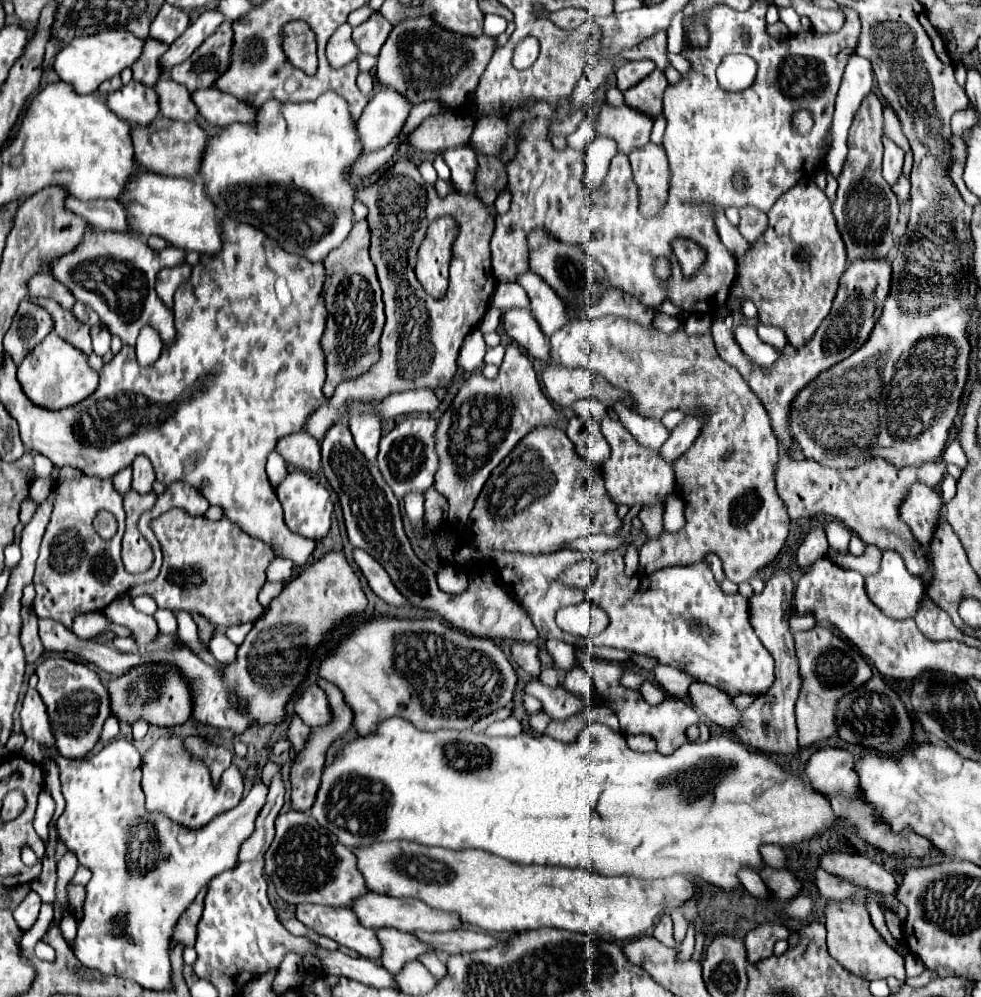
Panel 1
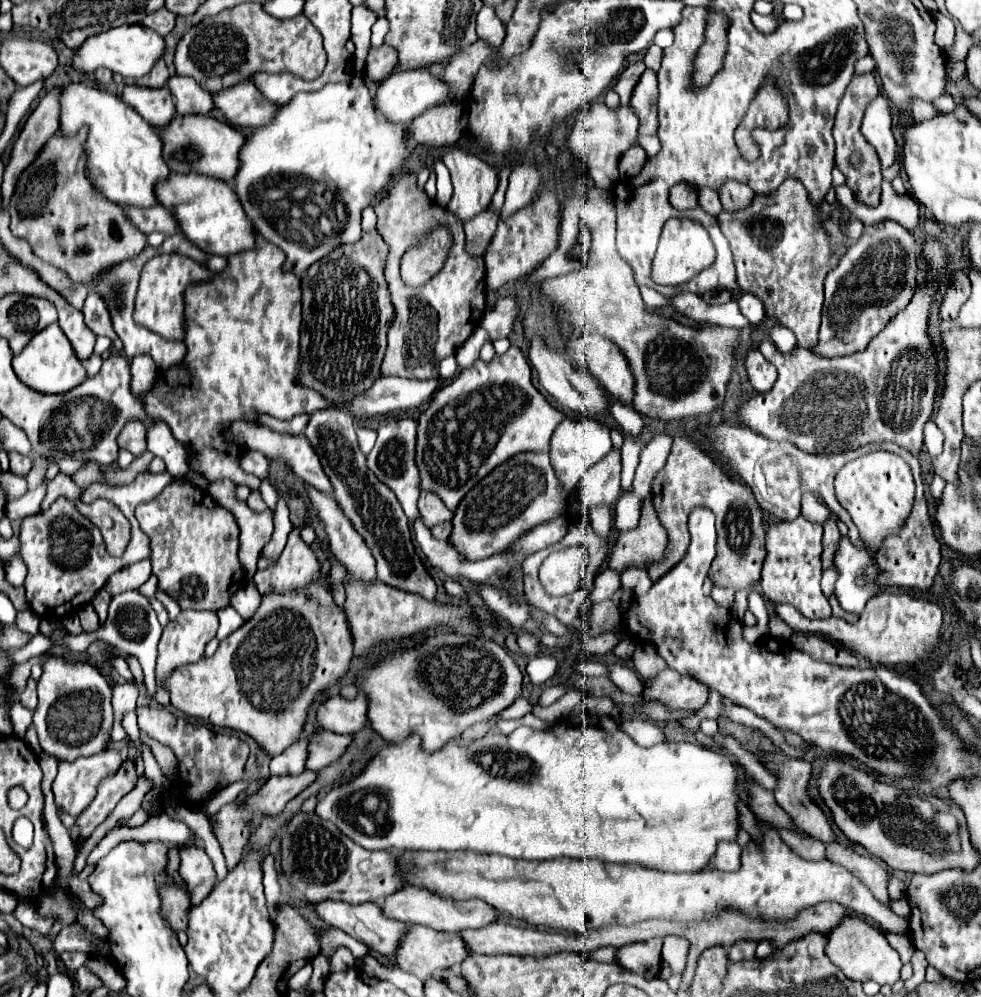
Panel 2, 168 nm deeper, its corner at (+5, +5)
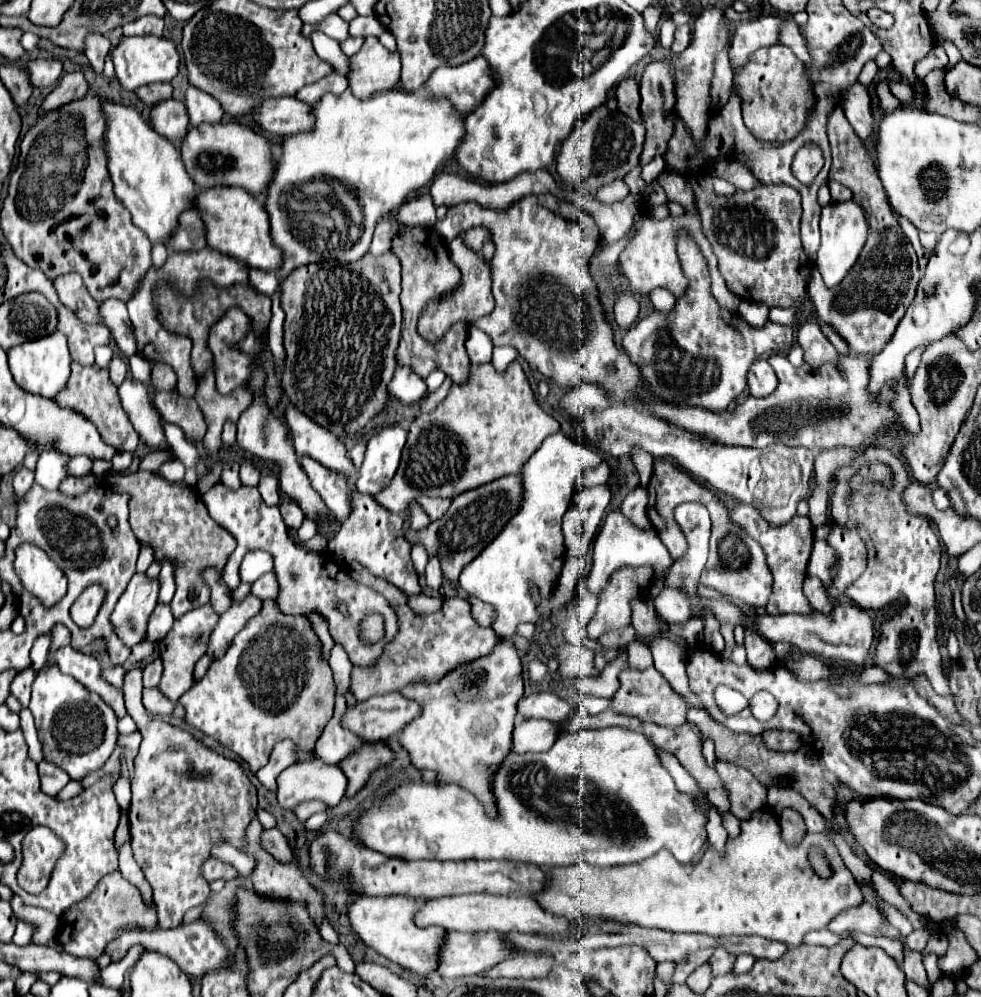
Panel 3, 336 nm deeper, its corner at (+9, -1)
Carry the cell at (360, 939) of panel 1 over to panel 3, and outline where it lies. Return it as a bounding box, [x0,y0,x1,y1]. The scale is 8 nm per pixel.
[349,896,447,976]

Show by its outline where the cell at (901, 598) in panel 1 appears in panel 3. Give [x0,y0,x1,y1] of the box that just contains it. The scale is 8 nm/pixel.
[807,540,835,582]

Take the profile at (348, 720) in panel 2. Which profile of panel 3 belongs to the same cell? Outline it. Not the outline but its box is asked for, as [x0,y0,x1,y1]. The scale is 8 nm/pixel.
[343,692,419,742]

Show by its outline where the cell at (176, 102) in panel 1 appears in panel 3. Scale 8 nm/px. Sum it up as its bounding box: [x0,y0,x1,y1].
[185,86,223,126]

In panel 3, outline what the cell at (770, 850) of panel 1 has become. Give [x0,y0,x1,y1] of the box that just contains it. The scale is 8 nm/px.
[723,814,741,838]

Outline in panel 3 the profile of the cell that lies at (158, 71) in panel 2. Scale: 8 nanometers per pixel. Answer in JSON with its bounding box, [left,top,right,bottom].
[137,84,171,106]

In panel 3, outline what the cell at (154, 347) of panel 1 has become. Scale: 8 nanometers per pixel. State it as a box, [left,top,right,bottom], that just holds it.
[117,378,169,450]

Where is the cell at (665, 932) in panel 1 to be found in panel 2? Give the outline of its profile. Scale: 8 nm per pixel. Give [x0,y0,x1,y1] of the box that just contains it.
[619,938,661,978]

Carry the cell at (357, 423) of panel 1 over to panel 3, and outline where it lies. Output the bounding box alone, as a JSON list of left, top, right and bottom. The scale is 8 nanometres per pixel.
[349,440,365,470]

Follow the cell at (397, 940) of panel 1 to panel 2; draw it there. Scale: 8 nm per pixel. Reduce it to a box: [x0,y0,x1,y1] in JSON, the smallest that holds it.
[395,926,467,980]

